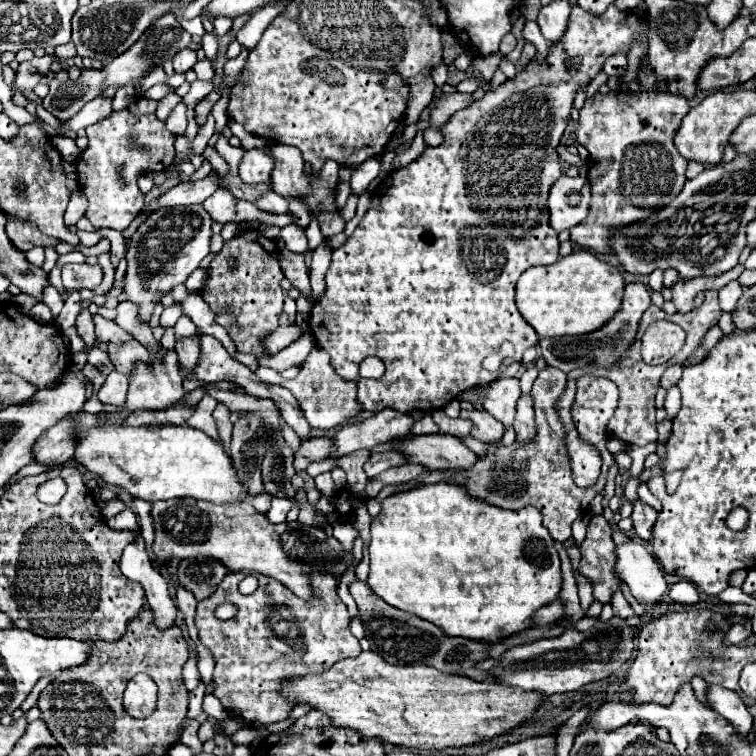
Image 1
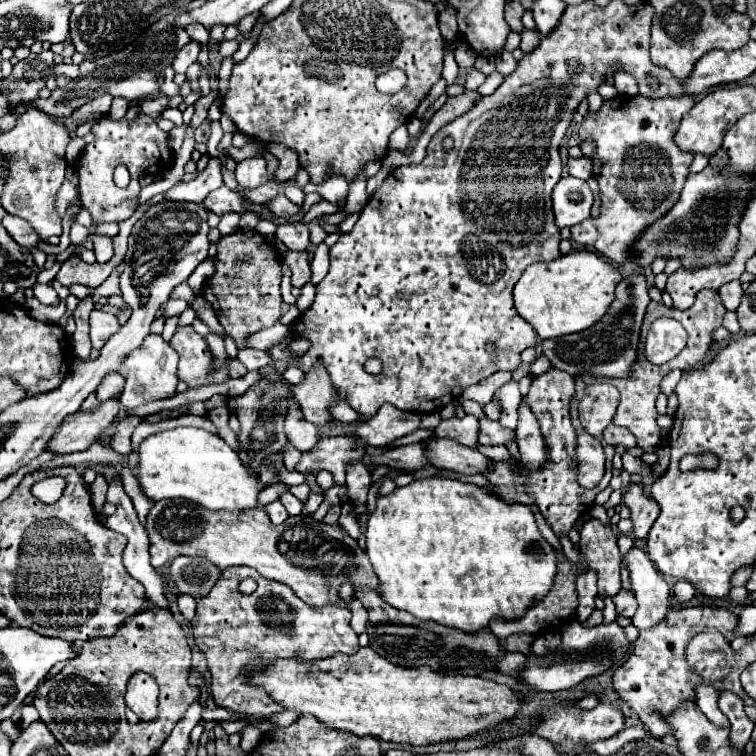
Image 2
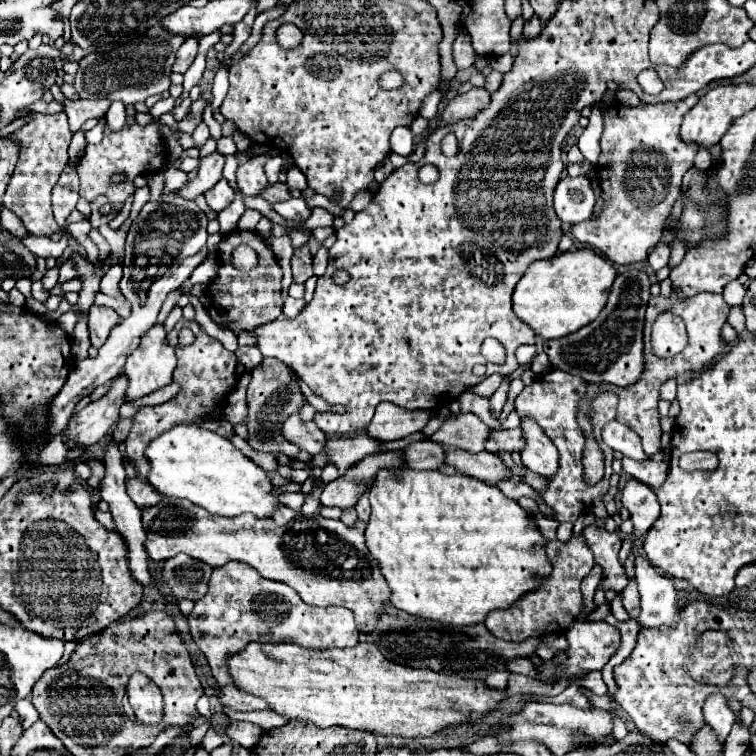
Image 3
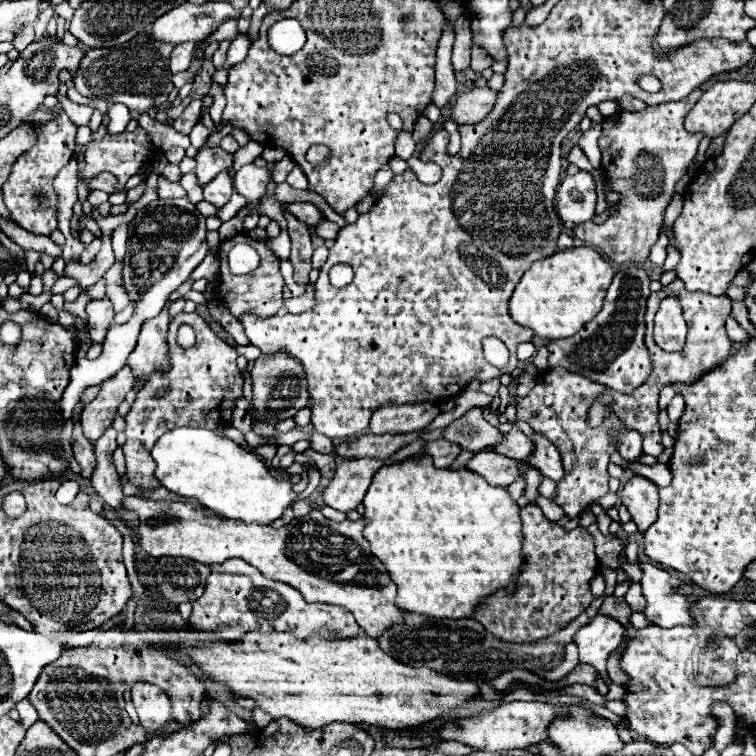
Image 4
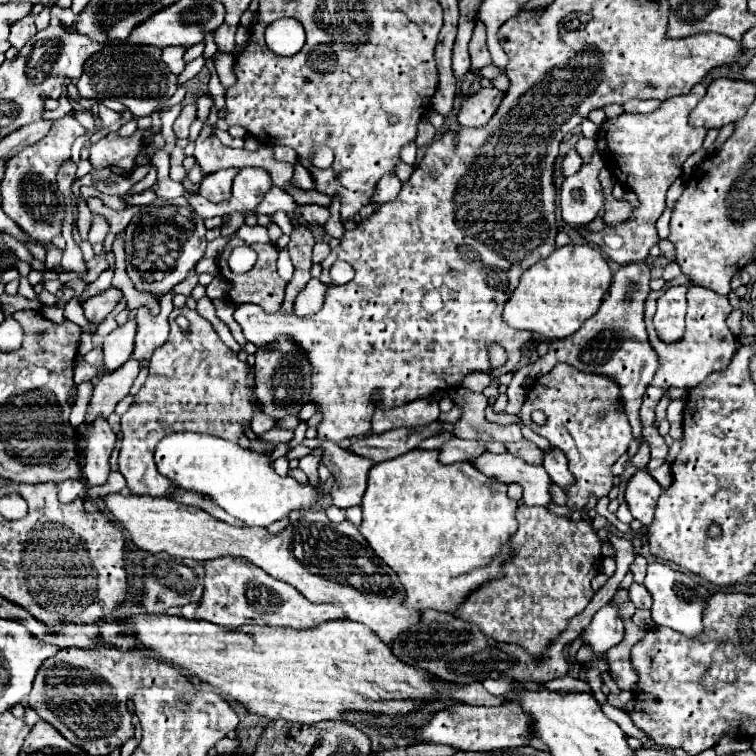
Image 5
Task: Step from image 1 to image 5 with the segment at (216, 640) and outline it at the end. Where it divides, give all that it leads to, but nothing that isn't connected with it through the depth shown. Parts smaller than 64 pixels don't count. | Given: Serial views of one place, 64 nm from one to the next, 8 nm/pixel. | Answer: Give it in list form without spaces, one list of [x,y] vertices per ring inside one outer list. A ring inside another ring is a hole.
[[[220,558],[206,560],[204,564],[204,594],[202,608],[196,612],[198,620],[210,620],[226,628],[240,628],[244,624],[264,624],[264,626],[286,626],[286,628],[314,628],[326,620],[346,618],[346,614],[336,606],[316,606],[308,602],[300,592],[282,580],[272,580],[268,572],[248,564],[240,558]]]

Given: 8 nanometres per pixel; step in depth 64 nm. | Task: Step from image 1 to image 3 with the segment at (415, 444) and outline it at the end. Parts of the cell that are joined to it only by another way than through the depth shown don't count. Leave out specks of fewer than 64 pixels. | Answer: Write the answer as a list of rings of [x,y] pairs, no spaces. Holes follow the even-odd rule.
[[[446,446],[446,448],[448,448],[446,450],[448,452],[446,464],[456,466],[456,470],[460,474],[474,476],[474,478],[484,480],[488,484],[512,480],[512,470],[504,464],[504,460],[498,454],[492,454],[492,452],[486,452],[486,450],[472,454],[472,452],[454,448],[454,446]]]

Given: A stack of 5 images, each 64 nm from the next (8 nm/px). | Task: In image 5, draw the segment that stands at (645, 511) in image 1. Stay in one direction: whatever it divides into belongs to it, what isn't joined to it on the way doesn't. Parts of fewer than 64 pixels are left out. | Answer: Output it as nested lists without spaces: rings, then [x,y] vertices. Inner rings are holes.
[[[636,470],[636,474],[628,480],[624,492],[632,516],[646,526],[652,524],[654,508],[660,498],[660,492],[662,486],[646,470]]]

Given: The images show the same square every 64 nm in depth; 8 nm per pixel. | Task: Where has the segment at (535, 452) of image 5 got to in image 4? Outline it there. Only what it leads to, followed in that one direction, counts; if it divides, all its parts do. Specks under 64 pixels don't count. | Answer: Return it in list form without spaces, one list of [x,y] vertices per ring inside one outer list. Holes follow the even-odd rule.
[[[516,426],[506,434],[504,442],[494,446],[496,452],[510,456],[510,458],[520,458],[520,460],[528,460],[528,456],[532,456],[532,442],[522,434],[522,430],[518,430]]]

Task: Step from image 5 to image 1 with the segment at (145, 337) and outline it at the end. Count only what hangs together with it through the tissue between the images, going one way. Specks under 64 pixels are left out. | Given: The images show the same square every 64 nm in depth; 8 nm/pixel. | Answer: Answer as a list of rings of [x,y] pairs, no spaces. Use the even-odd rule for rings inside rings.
[[[160,346],[158,350],[148,350],[150,362],[148,364],[134,364],[134,370],[130,374],[130,386],[126,394],[126,408],[138,410],[138,408],[152,408],[152,410],[164,410],[174,404],[178,404],[184,398],[182,390],[182,376],[178,370],[178,356],[174,350],[168,350]]]

